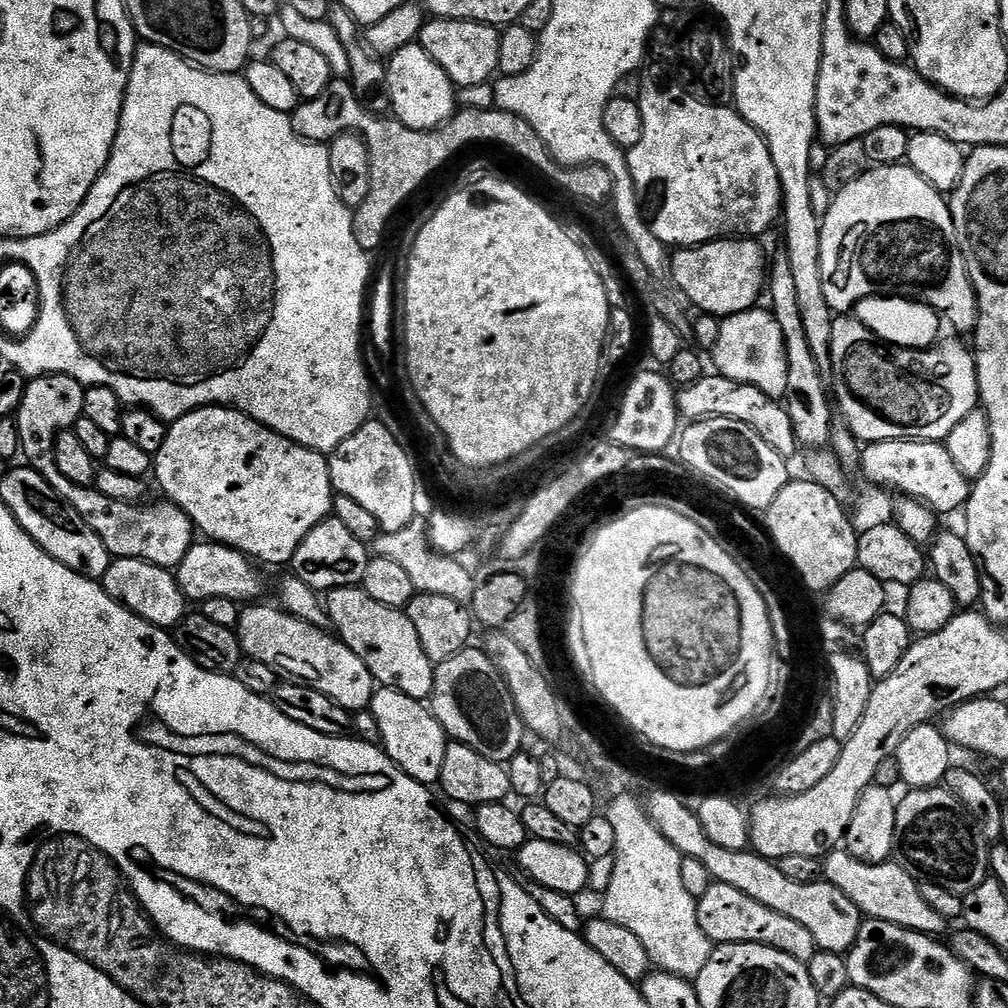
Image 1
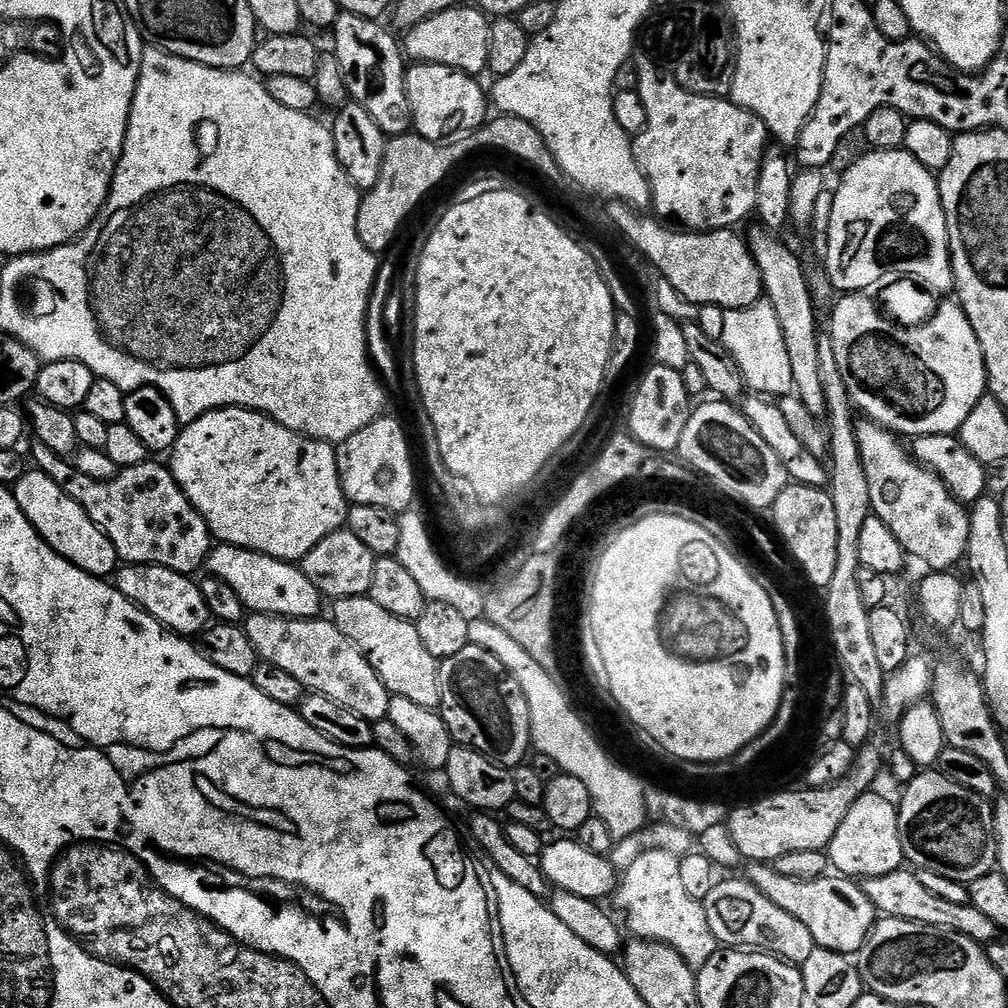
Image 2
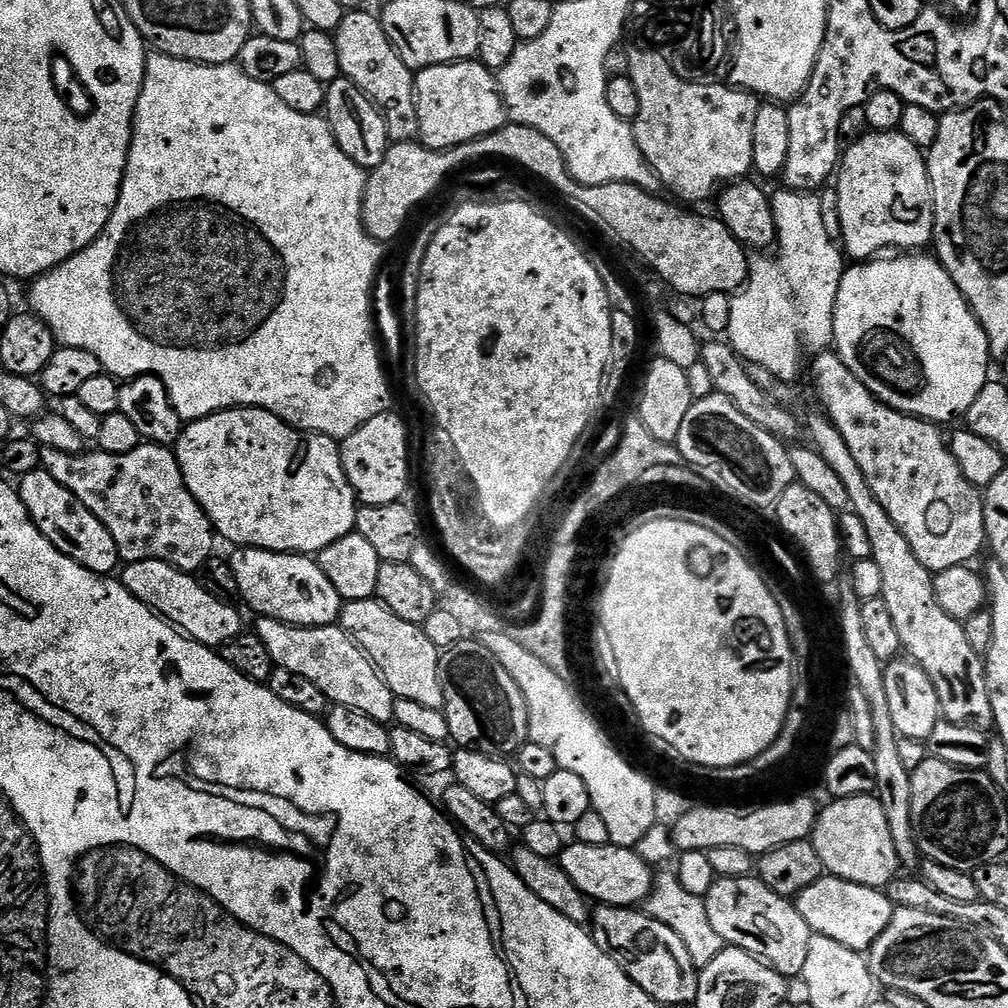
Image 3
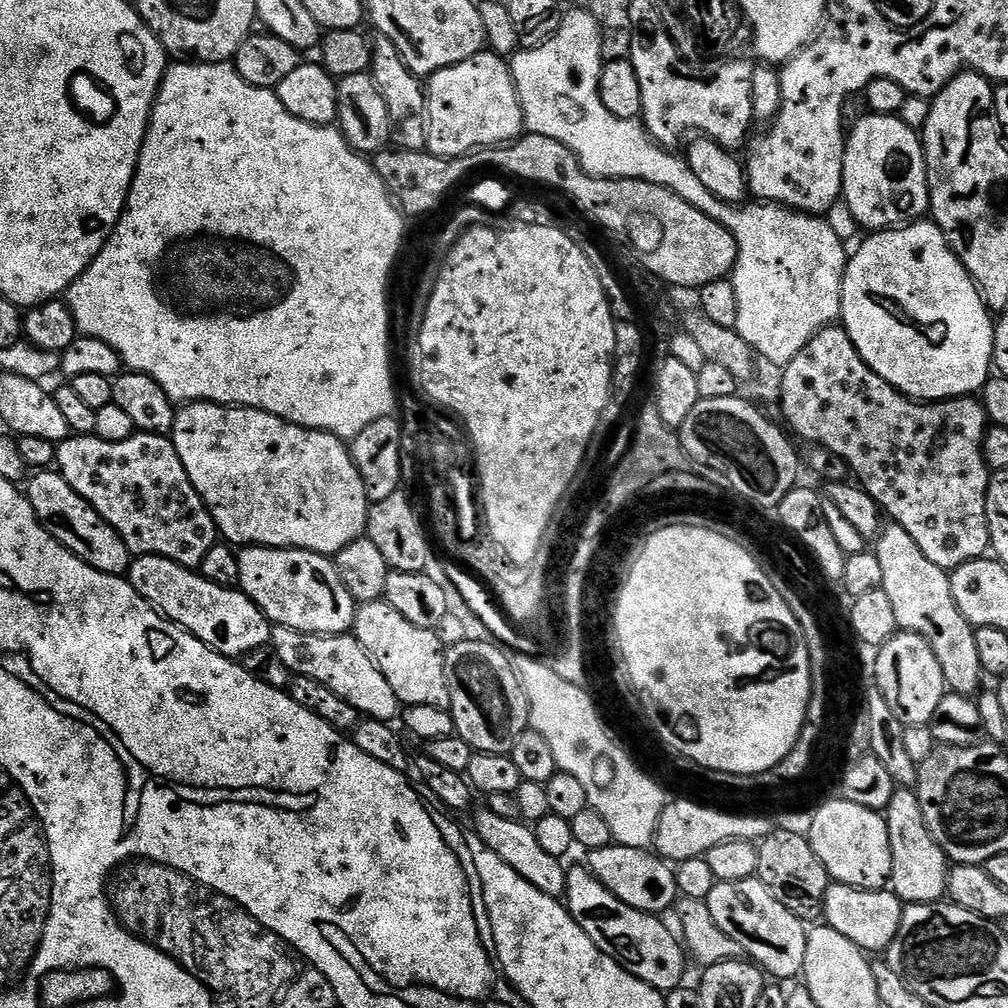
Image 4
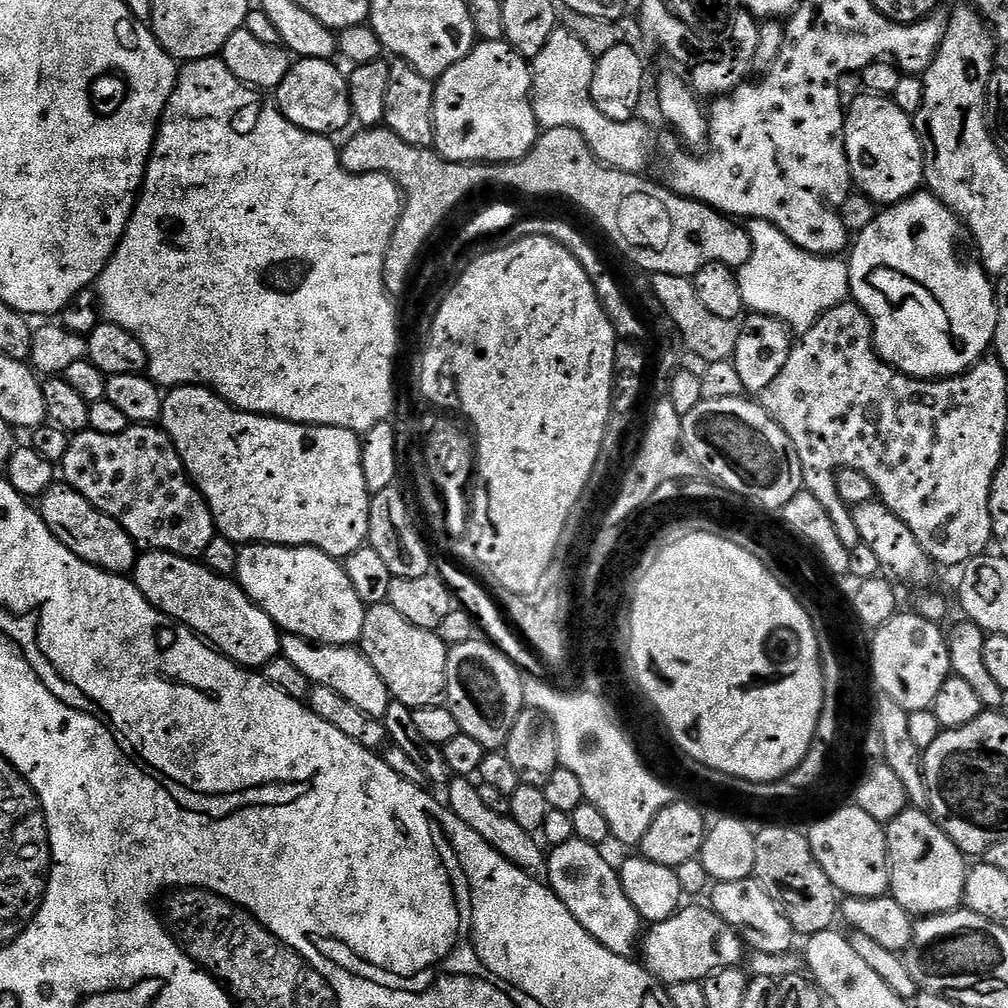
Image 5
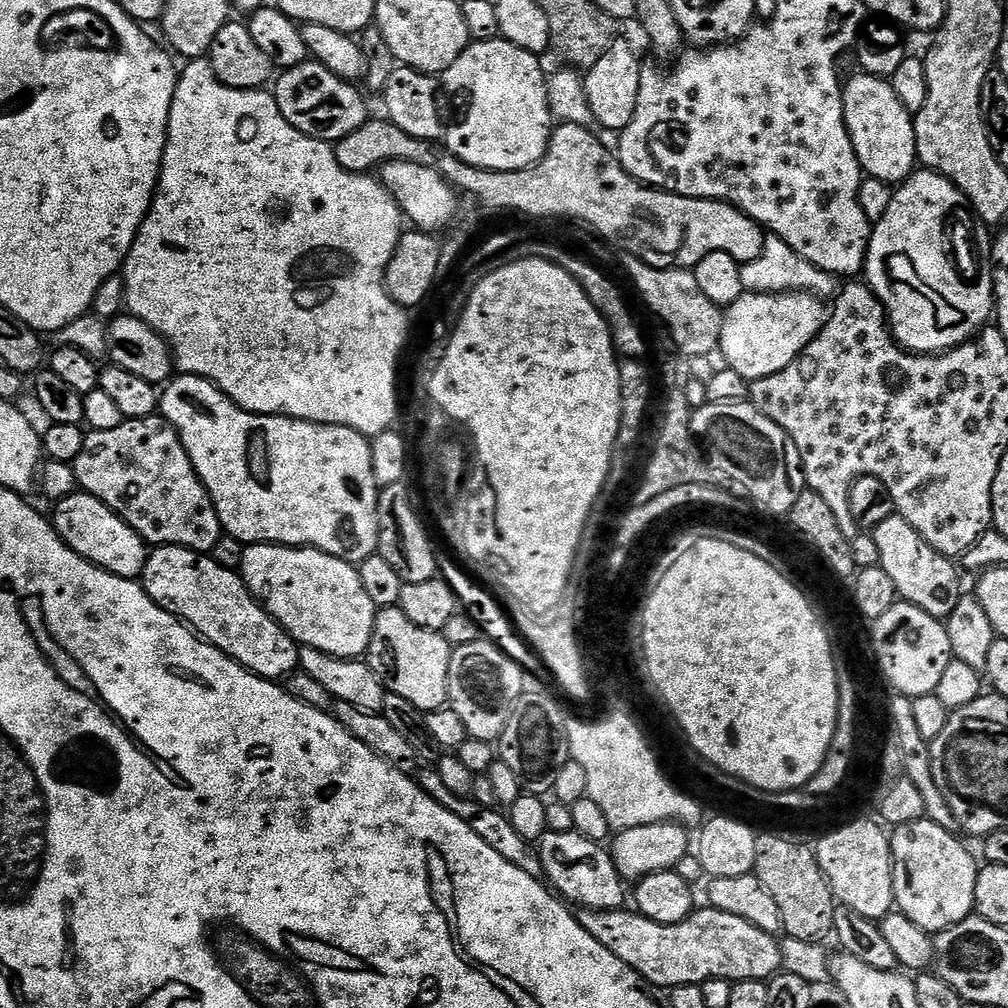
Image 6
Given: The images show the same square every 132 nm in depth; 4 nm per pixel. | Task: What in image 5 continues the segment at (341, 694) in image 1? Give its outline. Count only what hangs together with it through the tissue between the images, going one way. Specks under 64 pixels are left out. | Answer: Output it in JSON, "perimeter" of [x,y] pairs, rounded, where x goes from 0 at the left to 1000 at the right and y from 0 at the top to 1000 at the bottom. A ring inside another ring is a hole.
{"perimeter":[[[282,629],[278,633],[278,645],[281,651],[288,653],[288,658],[295,665],[300,665],[300,669],[304,669],[309,679],[331,685],[331,688],[339,688],[339,692],[355,700],[355,704],[380,714],[383,700],[390,692],[385,688],[383,677],[379,677],[375,665],[367,661],[367,653],[363,653],[363,649],[358,647],[356,642],[347,639],[313,639],[299,631]]]}

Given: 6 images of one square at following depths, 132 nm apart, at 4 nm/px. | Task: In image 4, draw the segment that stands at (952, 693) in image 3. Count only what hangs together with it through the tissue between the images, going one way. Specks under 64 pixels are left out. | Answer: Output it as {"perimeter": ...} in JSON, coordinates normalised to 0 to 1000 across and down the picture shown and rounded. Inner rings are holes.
{"perimeter":[[[878,519],[868,533],[867,539],[869,539],[867,547],[871,559],[875,561],[875,583],[883,592],[890,624],[911,629],[921,638],[923,645],[927,645],[927,653],[931,653],[931,661],[935,661],[939,686],[967,691],[974,683],[972,680],[974,664],[970,653],[970,637],[968,636],[966,620],[956,612],[954,605],[950,605],[950,601],[946,597],[943,570],[938,564],[927,562],[927,558],[923,558],[923,554],[919,554],[919,550],[915,550],[911,538],[907,538],[907,534],[903,534],[903,530],[899,530],[899,526],[895,526],[893,520]]]}

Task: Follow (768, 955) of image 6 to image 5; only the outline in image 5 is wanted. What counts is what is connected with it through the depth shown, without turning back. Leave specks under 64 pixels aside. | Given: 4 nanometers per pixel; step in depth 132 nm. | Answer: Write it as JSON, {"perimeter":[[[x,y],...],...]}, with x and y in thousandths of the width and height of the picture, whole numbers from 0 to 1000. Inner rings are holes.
{"perimeter":[[[679,899],[665,911],[646,918],[637,929],[637,948],[638,944],[638,959],[659,978],[689,972],[697,974],[704,966],[737,957],[740,952],[737,931],[702,899]]]}

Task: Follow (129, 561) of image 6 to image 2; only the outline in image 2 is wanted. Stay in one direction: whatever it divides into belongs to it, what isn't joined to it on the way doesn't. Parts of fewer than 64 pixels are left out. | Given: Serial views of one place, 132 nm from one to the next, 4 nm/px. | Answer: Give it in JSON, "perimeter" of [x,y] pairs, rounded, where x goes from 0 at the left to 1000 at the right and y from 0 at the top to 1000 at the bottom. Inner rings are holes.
{"perimeter":[[[28,466],[22,474],[18,474],[14,487],[22,510],[26,510],[36,529],[59,552],[65,554],[65,558],[77,562],[77,565],[85,569],[100,573],[110,572],[116,566],[117,553],[113,546],[113,538],[109,538],[109,534],[101,530],[101,526],[89,514],[89,510],[85,510],[85,506],[81,506],[81,502],[77,502],[73,494],[65,491],[62,482],[54,478],[54,474],[39,466]]]}

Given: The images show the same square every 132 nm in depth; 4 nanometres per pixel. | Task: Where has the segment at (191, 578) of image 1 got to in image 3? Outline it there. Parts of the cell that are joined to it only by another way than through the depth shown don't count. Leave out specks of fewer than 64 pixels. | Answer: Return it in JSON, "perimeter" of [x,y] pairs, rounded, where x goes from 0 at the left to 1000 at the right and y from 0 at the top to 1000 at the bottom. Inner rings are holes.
{"perimeter":[[[242,544],[228,552],[232,573],[236,573],[239,596],[247,599],[255,612],[294,619],[298,623],[324,623],[336,616],[339,596],[327,573],[319,569],[309,551],[265,548],[262,544]]]}

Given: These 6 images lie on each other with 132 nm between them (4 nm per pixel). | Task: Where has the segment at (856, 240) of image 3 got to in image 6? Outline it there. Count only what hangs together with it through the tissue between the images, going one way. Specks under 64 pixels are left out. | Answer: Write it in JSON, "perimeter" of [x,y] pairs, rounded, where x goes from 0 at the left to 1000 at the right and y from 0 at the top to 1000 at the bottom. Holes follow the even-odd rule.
{"perimeter":[[[850,73],[836,84],[835,90],[837,92],[837,120],[854,168],[861,175],[871,177],[880,183],[886,185],[896,183],[911,167],[906,112],[900,111],[895,101],[891,101],[891,93],[887,93],[884,82],[871,75]]]}

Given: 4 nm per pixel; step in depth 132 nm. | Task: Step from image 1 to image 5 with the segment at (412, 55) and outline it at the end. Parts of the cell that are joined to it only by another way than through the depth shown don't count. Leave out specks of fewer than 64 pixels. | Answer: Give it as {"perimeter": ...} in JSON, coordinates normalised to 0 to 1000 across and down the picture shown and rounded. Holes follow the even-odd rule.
{"perimeter":[[[476,40],[472,47],[466,50],[466,54],[458,58],[458,62],[446,65],[446,69],[439,71],[437,78],[432,80],[432,84],[431,113],[429,114],[431,137],[433,138],[431,147],[441,159],[449,159],[455,163],[501,163],[507,159],[517,159],[532,144],[534,124],[528,108],[528,69],[525,61],[514,55],[500,40]]]}

